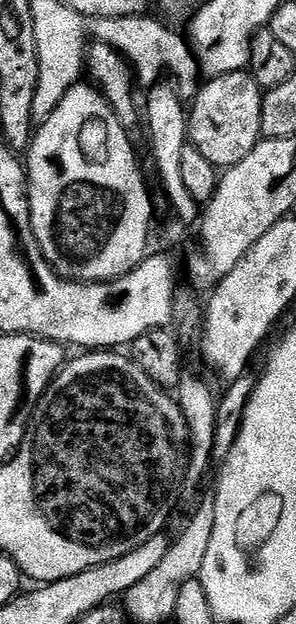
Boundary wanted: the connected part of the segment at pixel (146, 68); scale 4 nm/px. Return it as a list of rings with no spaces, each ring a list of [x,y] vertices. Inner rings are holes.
[[[148,16],[85,17],[84,30],[93,40],[115,47],[133,68],[139,84],[141,82],[144,87],[151,87],[157,84],[162,71],[166,71],[176,79],[174,83],[183,100],[195,98],[200,85],[200,73],[189,42],[181,34],[178,36],[174,30]]]

